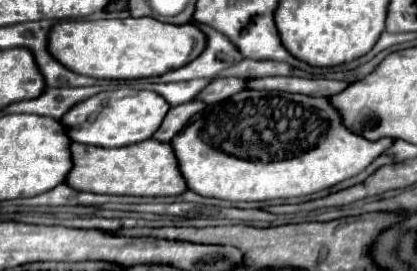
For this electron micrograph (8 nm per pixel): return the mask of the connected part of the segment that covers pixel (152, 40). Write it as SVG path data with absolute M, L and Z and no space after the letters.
M154 18L124 20L64 20L50 28L50 54L68 70L104 78L130 80L160 76L194 60L206 46L206 36L194 24L164 24Z

